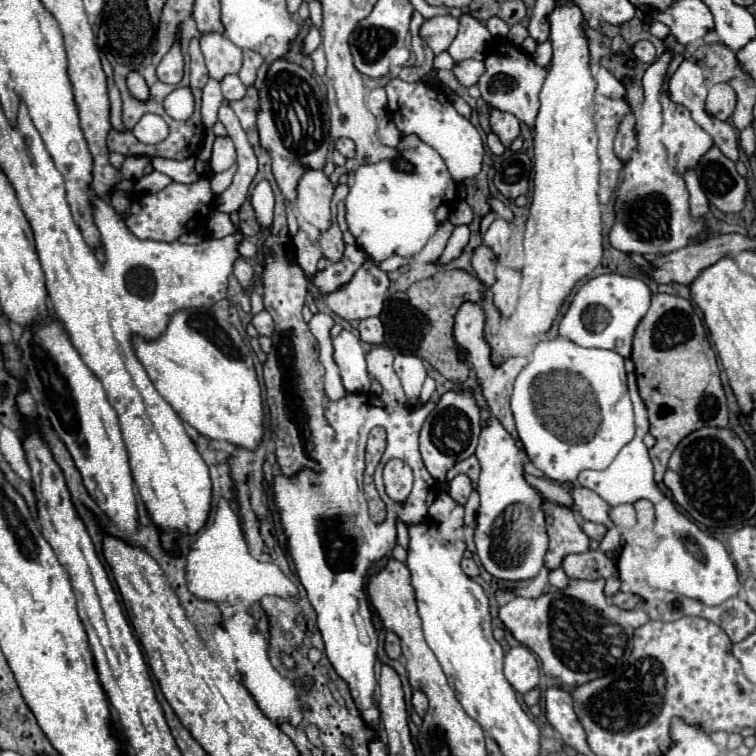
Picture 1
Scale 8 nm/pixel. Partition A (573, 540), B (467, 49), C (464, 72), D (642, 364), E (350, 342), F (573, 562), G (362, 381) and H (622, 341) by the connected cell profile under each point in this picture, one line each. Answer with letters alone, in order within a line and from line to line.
A
B
C
D
E G
F
H

